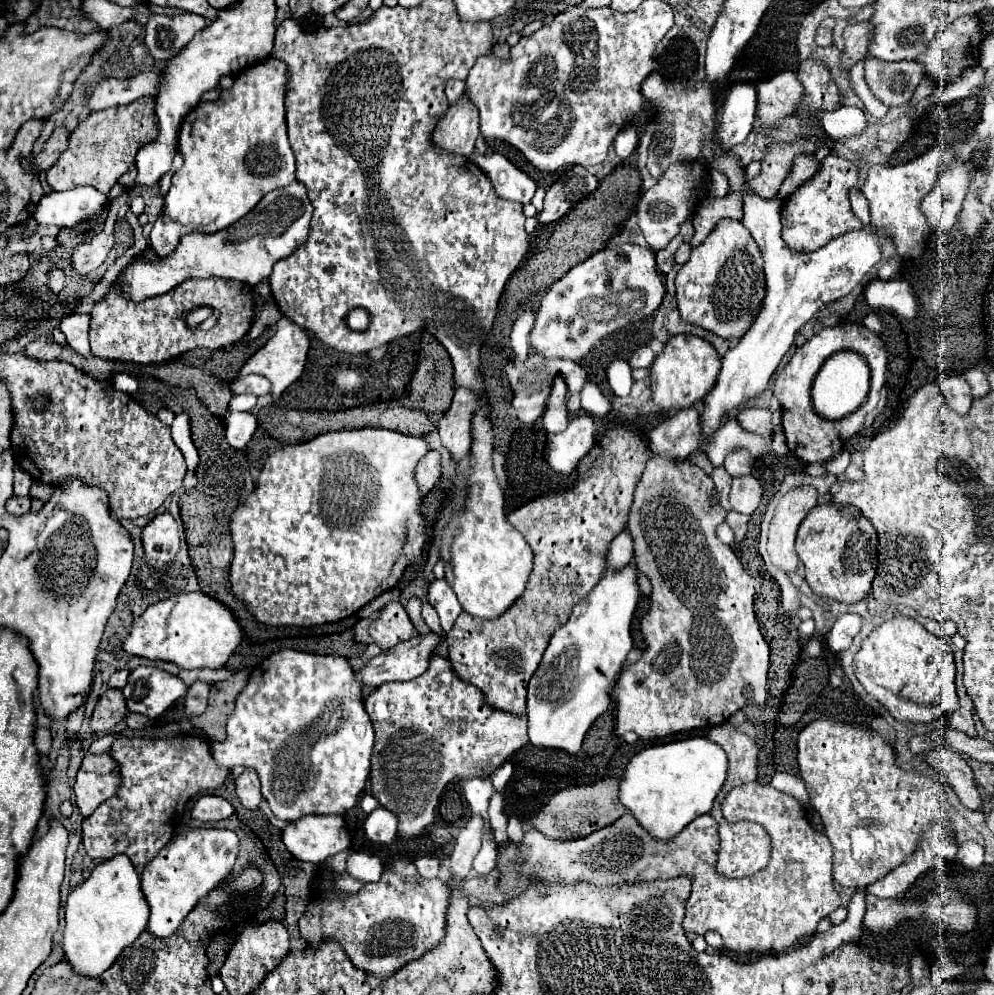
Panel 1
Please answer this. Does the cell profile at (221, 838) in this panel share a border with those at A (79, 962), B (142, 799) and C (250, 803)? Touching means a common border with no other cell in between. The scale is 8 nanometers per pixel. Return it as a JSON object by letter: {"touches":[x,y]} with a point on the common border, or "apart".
{"A":{"touches":[146,902]},"B":{"touches":[159,851]},"C":"apart"}

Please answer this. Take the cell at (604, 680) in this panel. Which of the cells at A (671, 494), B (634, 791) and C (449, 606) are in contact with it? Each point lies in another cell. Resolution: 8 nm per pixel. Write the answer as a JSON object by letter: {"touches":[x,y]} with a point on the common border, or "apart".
{"A":{"touches":[616,679]},"B":"apart","C":"apart"}

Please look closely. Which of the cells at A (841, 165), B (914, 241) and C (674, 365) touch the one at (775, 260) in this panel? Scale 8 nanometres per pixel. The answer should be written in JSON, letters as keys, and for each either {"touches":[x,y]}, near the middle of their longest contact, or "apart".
{"A":{"touches":[815,249]},"B":{"touches":[878,230]},"C":{"touches":[716,378]}}

